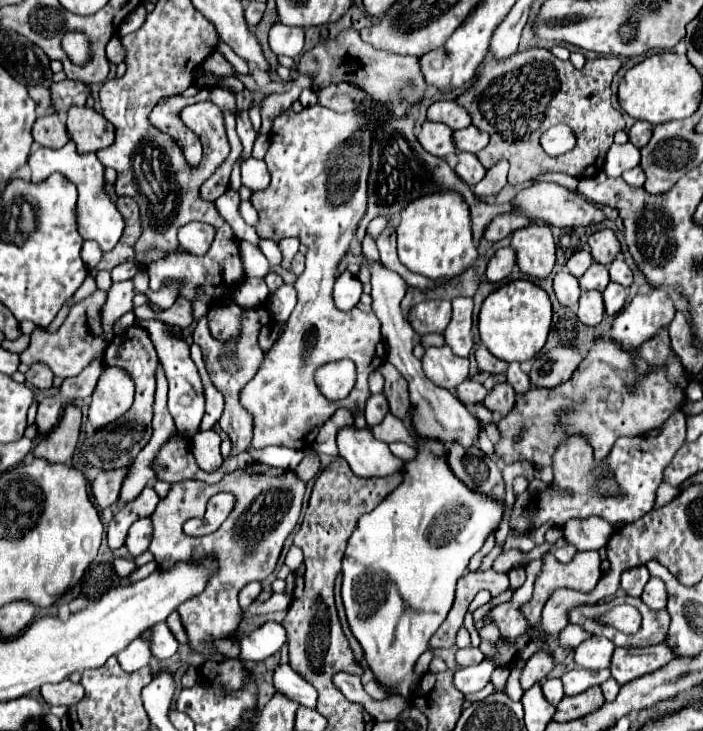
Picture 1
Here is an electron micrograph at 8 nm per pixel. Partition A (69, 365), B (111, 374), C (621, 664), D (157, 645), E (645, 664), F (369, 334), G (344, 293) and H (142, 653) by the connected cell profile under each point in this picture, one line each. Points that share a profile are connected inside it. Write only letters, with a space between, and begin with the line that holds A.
A
B
C E
D
F
G
H

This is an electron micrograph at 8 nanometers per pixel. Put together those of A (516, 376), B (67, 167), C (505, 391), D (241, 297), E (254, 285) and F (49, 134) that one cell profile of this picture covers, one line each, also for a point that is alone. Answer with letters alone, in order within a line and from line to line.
A
B
C
D E
F

